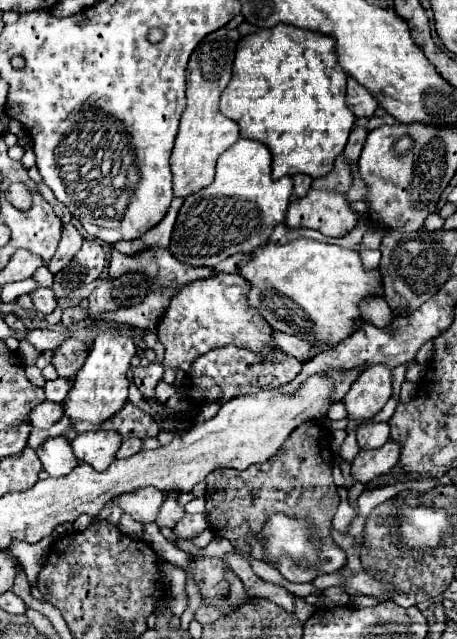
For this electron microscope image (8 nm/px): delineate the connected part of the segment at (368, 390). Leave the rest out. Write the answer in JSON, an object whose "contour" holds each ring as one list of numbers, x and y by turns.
{"contour":[[374,365,360,373,360,377,352,383,342,403,346,405,348,419,362,421,372,419,386,405,390,395,390,369,384,365]]}

